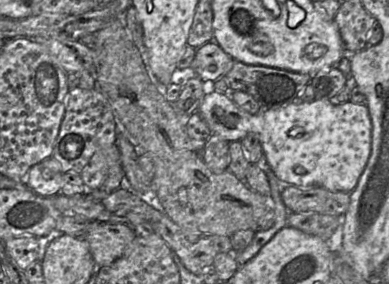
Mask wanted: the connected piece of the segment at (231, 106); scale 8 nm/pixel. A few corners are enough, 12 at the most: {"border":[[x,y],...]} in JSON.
{"border":[[208,87],[211,133],[256,133],[276,177],[351,193],[367,105],[315,99],[249,114]]}

